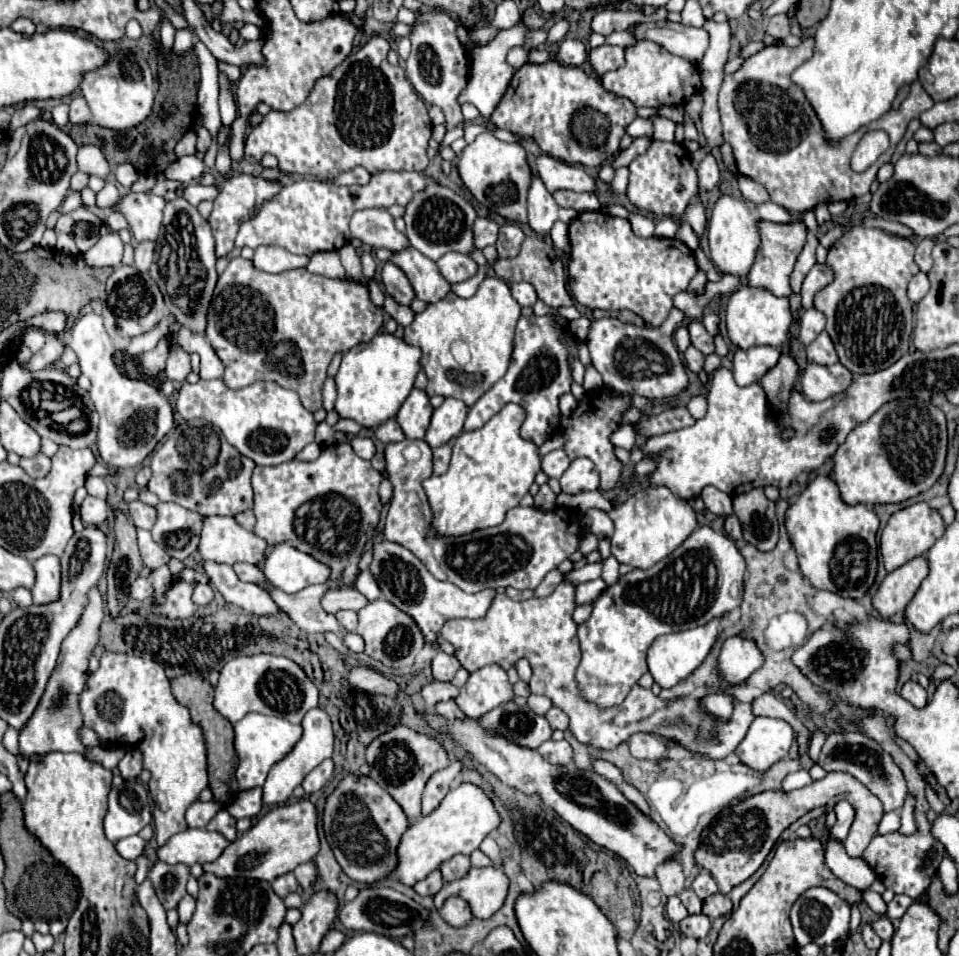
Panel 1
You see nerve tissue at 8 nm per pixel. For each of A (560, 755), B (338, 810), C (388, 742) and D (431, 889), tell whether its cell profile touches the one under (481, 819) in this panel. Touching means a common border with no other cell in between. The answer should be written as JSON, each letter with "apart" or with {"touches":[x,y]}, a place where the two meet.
{"A":"apart","B":{"touches":[396,850]},"C":{"touches":[416,820]},"D":{"touches":[425,877]}}

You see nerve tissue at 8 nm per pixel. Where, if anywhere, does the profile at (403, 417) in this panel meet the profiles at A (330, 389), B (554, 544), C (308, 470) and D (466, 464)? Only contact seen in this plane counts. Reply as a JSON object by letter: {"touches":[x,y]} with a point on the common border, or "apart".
{"A":"apart","B":{"touches":[414,439]},"C":"apart","D":"apart"}

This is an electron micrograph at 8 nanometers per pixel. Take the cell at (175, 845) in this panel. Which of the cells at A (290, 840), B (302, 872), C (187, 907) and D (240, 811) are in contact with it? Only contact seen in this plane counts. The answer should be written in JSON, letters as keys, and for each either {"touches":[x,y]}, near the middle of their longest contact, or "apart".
{"A":{"touches":[218,856]},"B":"apart","C":"apart","D":"apart"}

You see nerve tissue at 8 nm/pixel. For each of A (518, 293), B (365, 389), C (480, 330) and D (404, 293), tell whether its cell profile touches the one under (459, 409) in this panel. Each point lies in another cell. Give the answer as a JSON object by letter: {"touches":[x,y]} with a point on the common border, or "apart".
{"A":"apart","B":"apart","C":{"touches":[458,399]},"D":"apart"}

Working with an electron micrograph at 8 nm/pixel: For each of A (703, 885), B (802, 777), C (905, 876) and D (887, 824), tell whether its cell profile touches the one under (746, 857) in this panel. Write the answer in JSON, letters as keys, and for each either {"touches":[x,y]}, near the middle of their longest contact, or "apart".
{"A":{"touches":[715,882]},"B":{"touches":[796,789]},"C":{"touches":[868,844]},"D":{"touches":[878,824]}}

